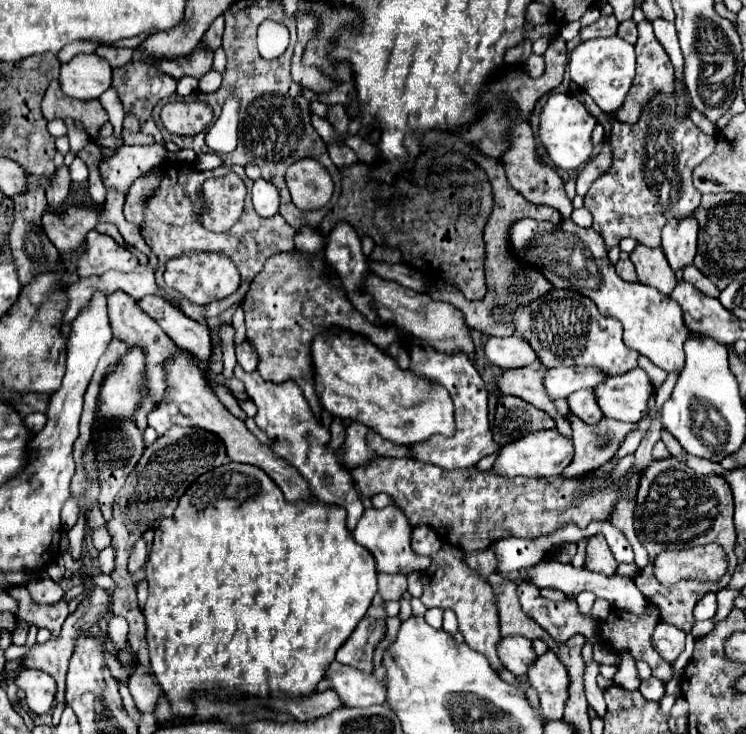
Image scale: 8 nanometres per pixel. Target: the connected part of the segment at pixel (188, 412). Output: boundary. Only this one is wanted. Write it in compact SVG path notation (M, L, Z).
M180 355L180 359L172 359L172 363L168 363L168 399L164 399L164 403L160 403L160 407L156 407L156 411L152 411L152 415L148 415L148 425L154 427L158 431L158 435L162 435L174 423L210 431L224 441L230 461L250 463L250 465L260 467L268 477L274 479L276 485L280 485L280 489L288 501L308 499L310 497L308 483L298 475L298 471L292 465L288 465L282 457L278 457L268 445L262 445L246 429L244 421L240 421L228 413L228 409L218 401L218 397L210 389L208 381L196 361L198 359L194 355L192 355L192 359L184 359L184 355Z

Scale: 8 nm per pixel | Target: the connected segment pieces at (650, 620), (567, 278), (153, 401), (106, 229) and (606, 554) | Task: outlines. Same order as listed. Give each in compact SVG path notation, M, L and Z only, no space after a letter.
M648 605L648 613L642 617L612 609L610 615L600 621L600 627L614 651L628 649L634 659L642 659L650 665L654 677L666 683L672 677L672 669L668 663L664 663L664 659L660 659L660 655L656 655L656 649L652 647L652 631L658 621L658 609L654 605Z
M518 219L510 225L510 253L516 261L524 261L526 265L538 269L554 287L574 289L590 297L604 317L614 317L622 323L624 343L648 357L654 365L668 373L682 371L682 345L690 331L684 325L680 305L648 285L620 279L608 259L604 241L594 229L578 227L572 219L564 219L558 225L550 221Z
M114 291L112 295L108 295L108 317L110 317L110 327L114 331L114 337L122 339L128 347L140 345L146 353L146 387L150 389L150 395L146 399L142 399L136 409L136 425L140 429L146 429L146 415L162 401L164 389L166 389L162 363L166 357L170 357L180 347L174 345L172 339L168 339L168 335L158 327L158 323L154 319L150 319L148 315L144 315L144 311L140 311L138 301L128 299L128 295L124 295L124 291Z
M98 223L98 225L96 225L96 231L110 235L110 237L116 239L118 245L124 245L124 239L122 239L122 235L120 235L120 231L118 231L118 227L116 227L114 223Z
M602 533L590 537L588 541L588 549L586 549L586 561L588 561L588 569L590 571L598 571L598 573L608 573L612 575L618 567L606 539Z

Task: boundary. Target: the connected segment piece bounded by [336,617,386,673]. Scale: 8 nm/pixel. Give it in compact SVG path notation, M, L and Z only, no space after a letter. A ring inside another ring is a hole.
M364 617L352 635L346 639L346 643L338 649L336 661L342 665L350 665L358 671L370 673L372 671L372 653L376 649L376 643L380 641L380 635L384 635L386 621L372 621Z

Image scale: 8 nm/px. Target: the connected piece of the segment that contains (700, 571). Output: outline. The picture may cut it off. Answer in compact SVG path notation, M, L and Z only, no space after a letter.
M716 543L682 551L662 551L654 563L656 579L664 585L680 579L716 581L726 573L726 567L726 553Z

